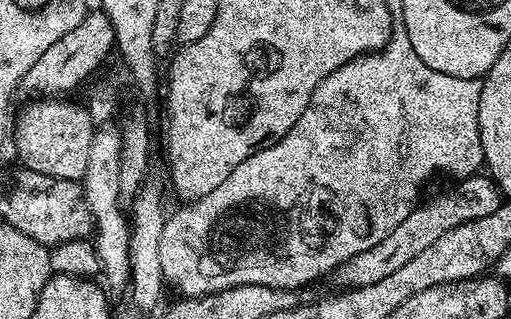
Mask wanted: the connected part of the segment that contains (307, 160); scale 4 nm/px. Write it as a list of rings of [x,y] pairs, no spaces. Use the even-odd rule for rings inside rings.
[[[394,40],[378,55],[362,55],[347,62],[343,67],[339,67],[331,75],[327,75],[327,79],[323,79],[323,83],[319,83],[319,87],[311,95],[311,103],[303,111],[303,115],[299,115],[295,127],[291,127],[291,131],[287,131],[285,137],[275,142],[274,145],[265,146],[243,163],[239,163],[239,167],[235,167],[235,171],[231,171],[231,175],[227,175],[227,179],[223,179],[219,187],[215,187],[215,191],[197,198],[192,203],[182,204],[182,209],[177,209],[174,213],[172,210],[166,216],[163,239],[159,239],[159,259],[163,259],[163,275],[170,286],[174,285],[181,292],[179,294],[189,299],[205,297],[207,295],[205,289],[209,289],[209,285],[213,285],[213,289],[216,289],[217,292],[223,291],[221,285],[227,285],[230,289],[240,285],[266,285],[272,289],[300,290],[300,285],[309,285],[316,277],[321,277],[324,273],[332,274],[340,265],[347,263],[355,255],[363,255],[379,243],[383,243],[383,239],[387,239],[395,232],[399,223],[403,223],[403,219],[407,219],[409,212],[418,204],[417,188],[436,169],[441,173],[453,173],[456,169],[465,169],[461,171],[472,175],[484,166],[485,156],[479,131],[479,99],[481,98],[482,82],[477,79],[468,81],[451,75],[443,75],[439,71],[431,71],[431,67],[427,67],[427,63],[423,63],[423,59],[415,55],[415,47],[411,47],[409,41],[397,40]],[[245,197],[273,197],[273,201],[277,201],[281,209],[289,209],[289,217],[293,217],[293,253],[301,253],[301,257],[297,257],[301,265],[273,265],[273,277],[261,277],[257,269],[234,269],[233,266],[227,265],[223,269],[217,269],[219,263],[216,262],[212,251],[209,247],[205,249],[205,233],[209,233],[209,221],[213,221],[213,217],[217,217],[217,213],[221,213],[225,205],[233,205],[233,201],[245,201]]]

